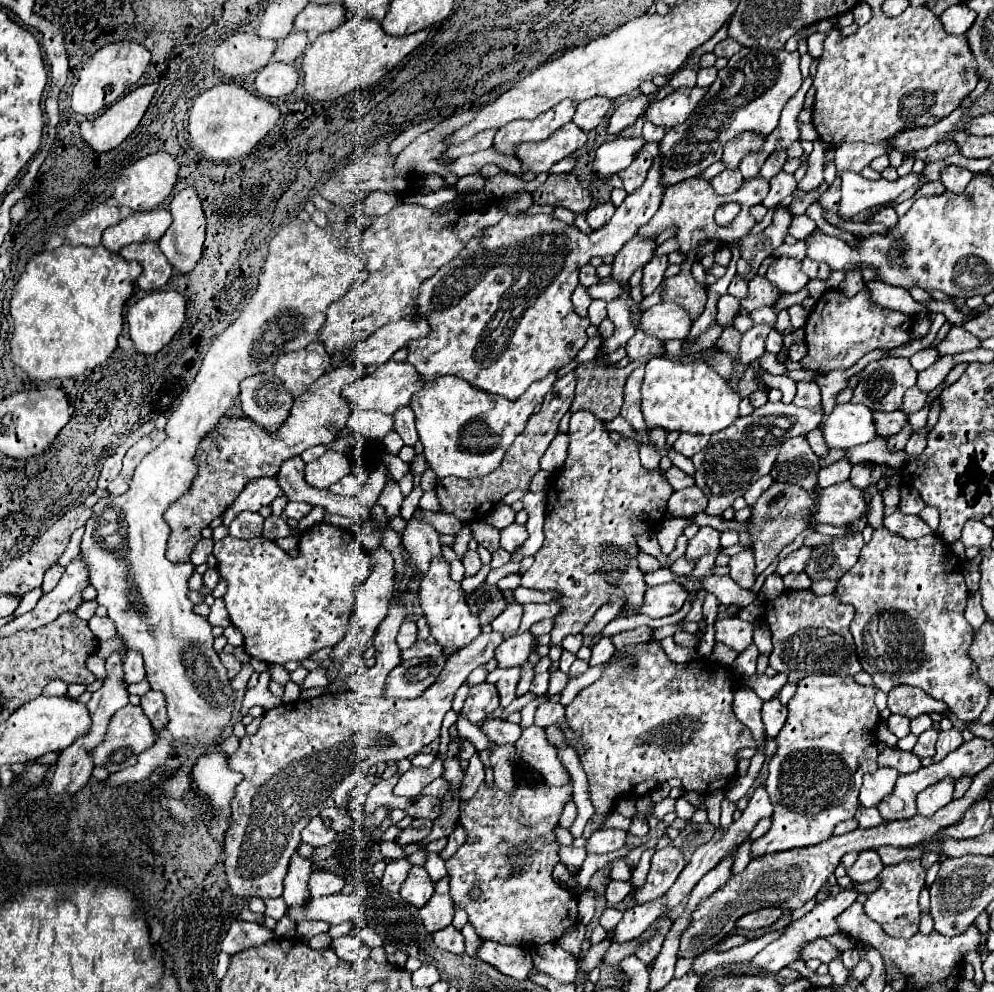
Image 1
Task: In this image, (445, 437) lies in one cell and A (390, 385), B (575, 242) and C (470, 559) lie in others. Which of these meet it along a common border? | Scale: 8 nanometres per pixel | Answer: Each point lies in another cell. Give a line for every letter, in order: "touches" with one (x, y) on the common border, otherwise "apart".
A: touches (415, 393)
B: touches (487, 391)
C: apart

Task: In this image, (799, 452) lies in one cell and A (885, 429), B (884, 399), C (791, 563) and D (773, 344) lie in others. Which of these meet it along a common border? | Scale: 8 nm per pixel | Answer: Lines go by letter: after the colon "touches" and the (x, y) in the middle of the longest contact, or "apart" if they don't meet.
A: apart
B: apart
C: apart
D: apart

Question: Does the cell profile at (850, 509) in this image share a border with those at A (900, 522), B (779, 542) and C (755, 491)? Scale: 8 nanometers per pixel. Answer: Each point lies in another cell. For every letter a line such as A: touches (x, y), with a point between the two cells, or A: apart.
A: apart
B: touches (815, 505)
C: apart

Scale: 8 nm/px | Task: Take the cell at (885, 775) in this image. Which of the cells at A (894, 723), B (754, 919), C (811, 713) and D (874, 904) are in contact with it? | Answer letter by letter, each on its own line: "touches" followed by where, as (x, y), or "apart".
A: apart
B: apart
C: touches (861, 784)
D: apart

